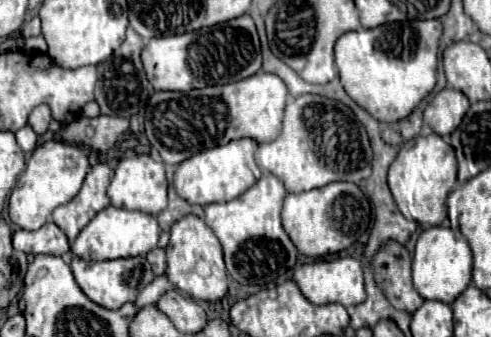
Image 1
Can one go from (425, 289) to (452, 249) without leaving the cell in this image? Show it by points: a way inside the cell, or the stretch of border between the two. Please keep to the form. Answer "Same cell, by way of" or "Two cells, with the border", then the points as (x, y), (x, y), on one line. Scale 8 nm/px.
Same cell, by way of (427, 289)

